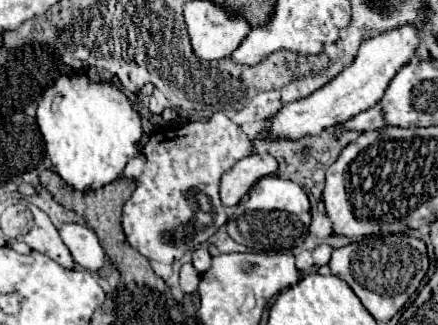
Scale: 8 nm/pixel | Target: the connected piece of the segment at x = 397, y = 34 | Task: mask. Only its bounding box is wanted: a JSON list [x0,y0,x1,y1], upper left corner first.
[266,24,420,140]

